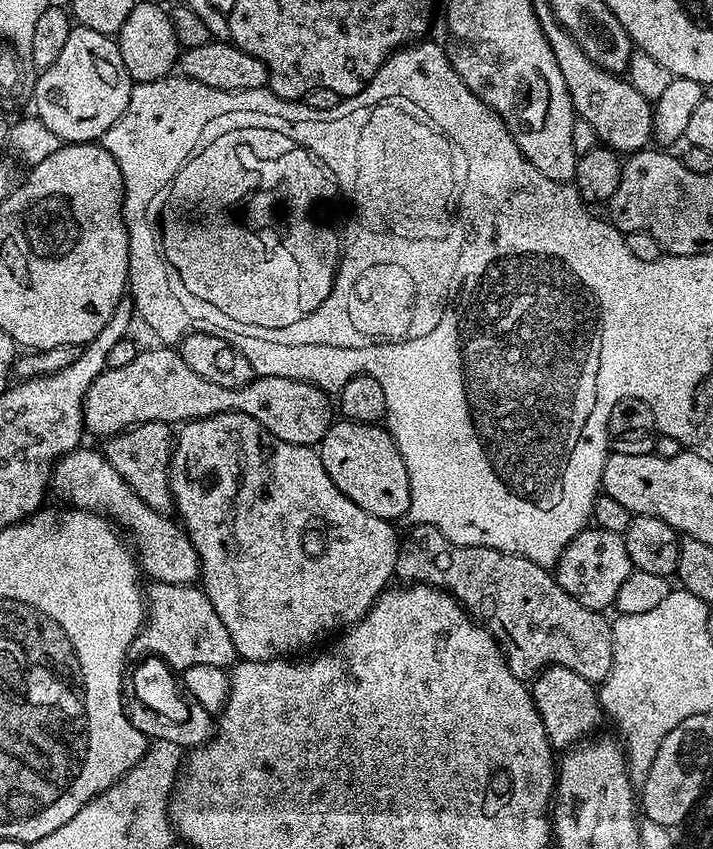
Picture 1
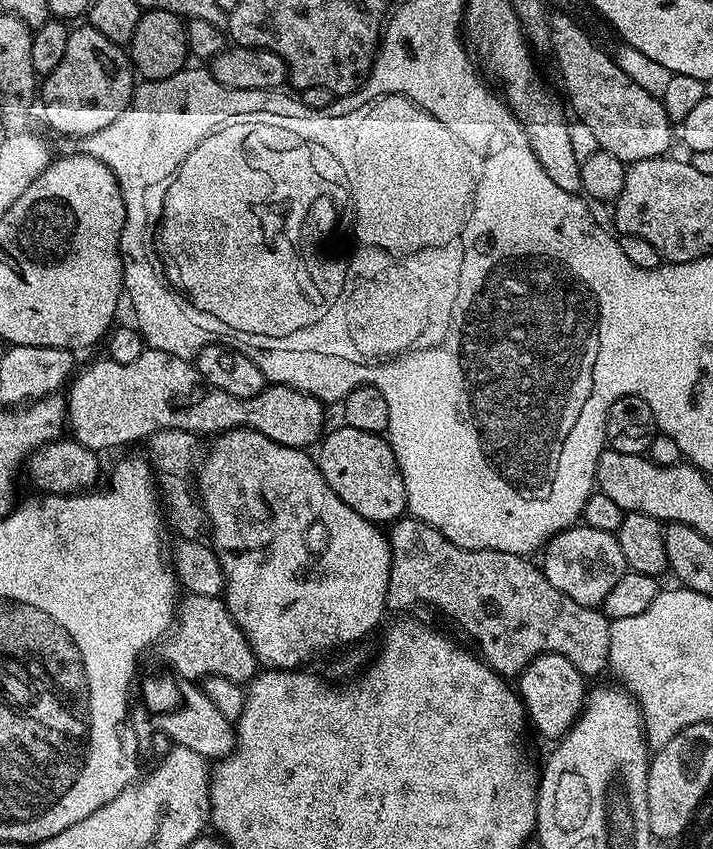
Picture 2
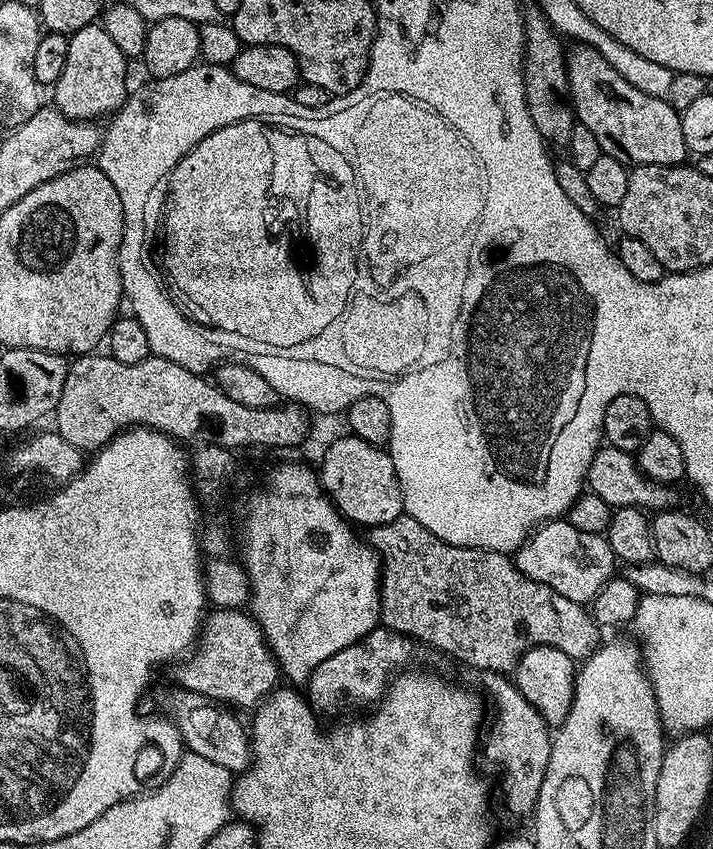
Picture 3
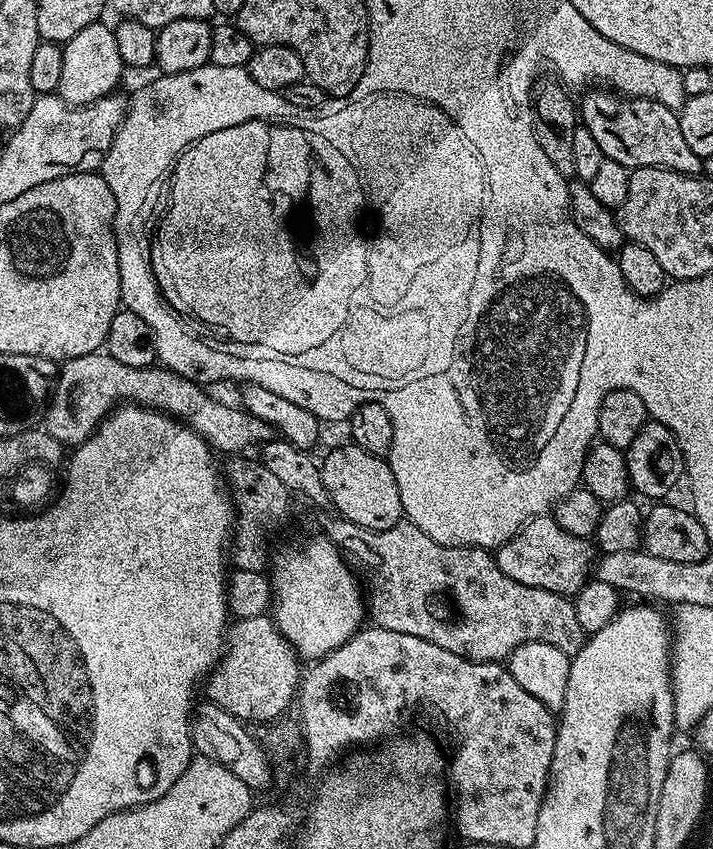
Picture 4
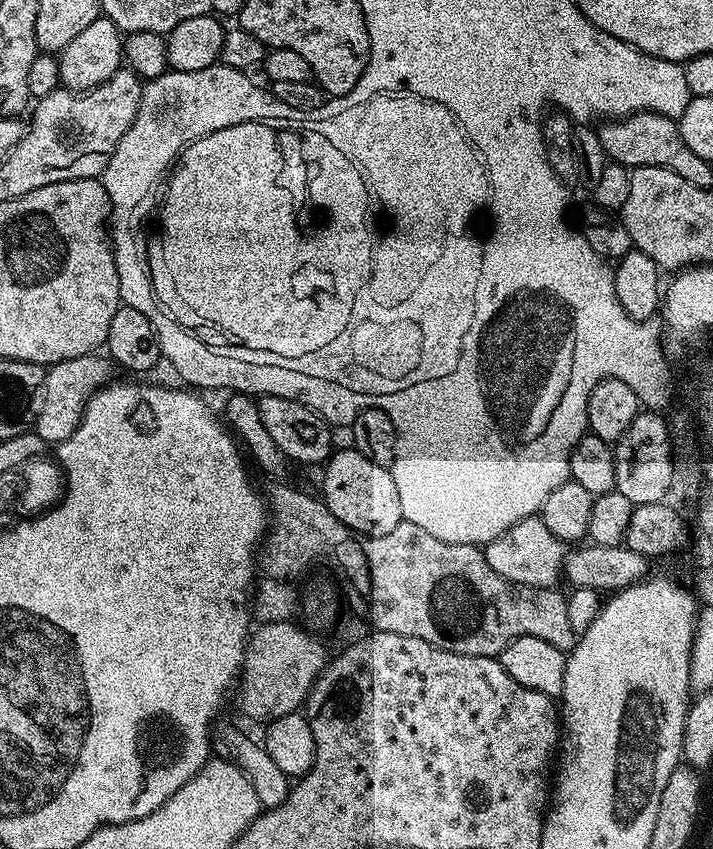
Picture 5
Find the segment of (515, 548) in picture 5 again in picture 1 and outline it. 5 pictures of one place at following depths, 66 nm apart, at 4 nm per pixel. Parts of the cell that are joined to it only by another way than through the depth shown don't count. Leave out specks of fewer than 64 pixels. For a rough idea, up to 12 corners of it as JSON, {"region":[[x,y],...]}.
{"region":[[589,526],[554,575],[595,612],[615,605],[633,570],[621,533]]}

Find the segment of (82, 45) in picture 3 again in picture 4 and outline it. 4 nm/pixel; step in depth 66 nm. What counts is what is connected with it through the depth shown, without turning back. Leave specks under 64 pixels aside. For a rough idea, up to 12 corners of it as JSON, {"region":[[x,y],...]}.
{"region":[[104,22],[63,45],[58,95],[73,106],[113,95],[126,72]]}

